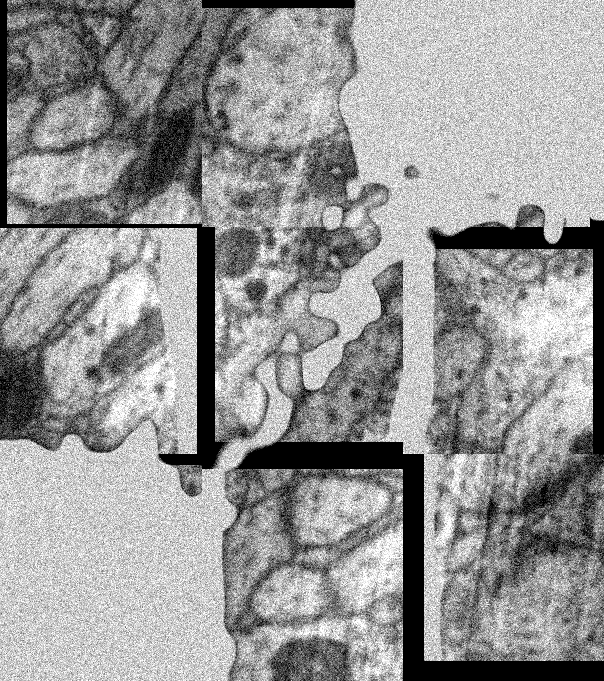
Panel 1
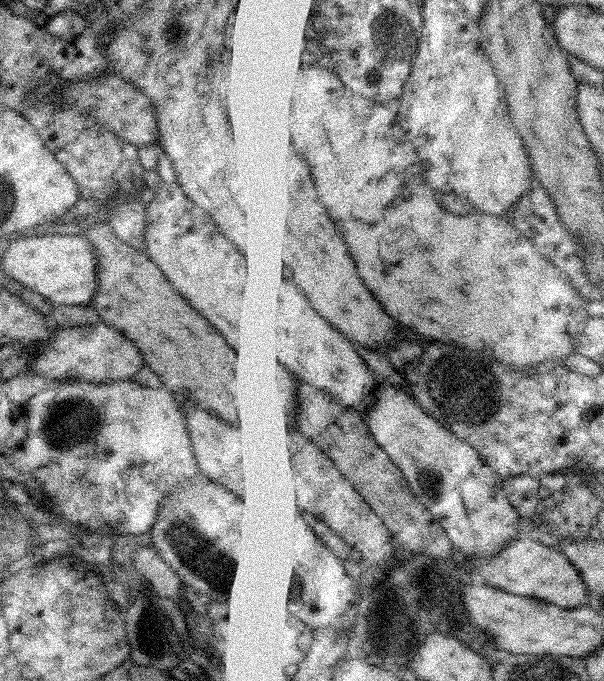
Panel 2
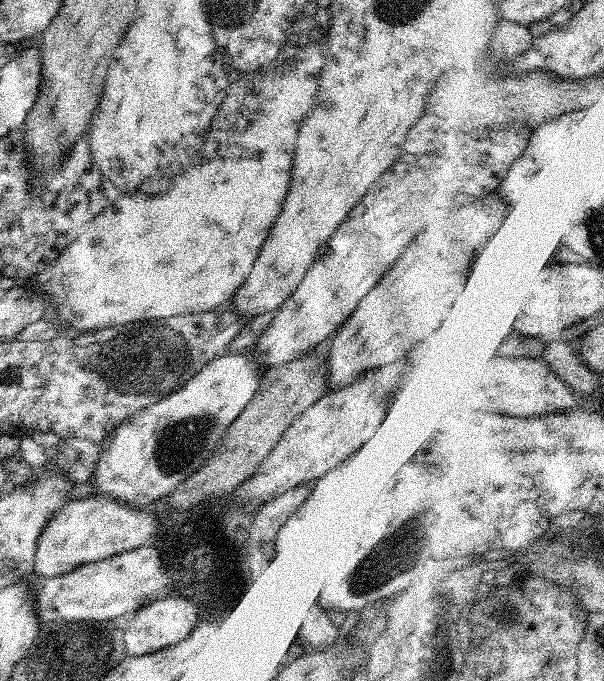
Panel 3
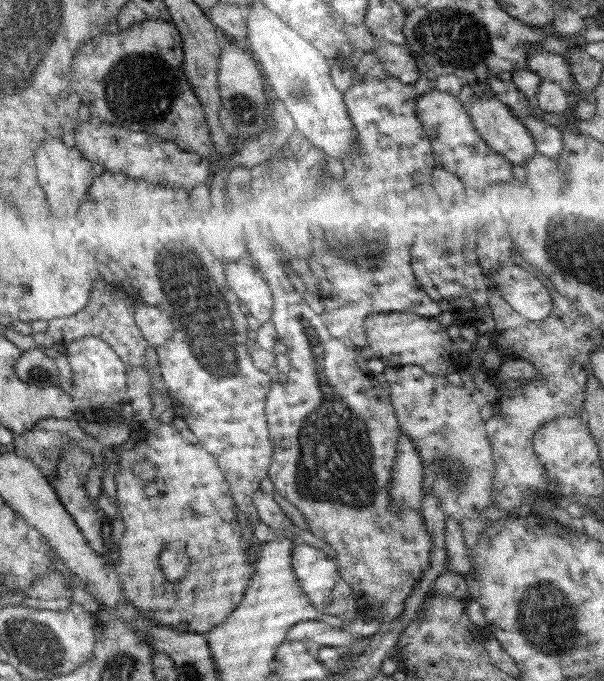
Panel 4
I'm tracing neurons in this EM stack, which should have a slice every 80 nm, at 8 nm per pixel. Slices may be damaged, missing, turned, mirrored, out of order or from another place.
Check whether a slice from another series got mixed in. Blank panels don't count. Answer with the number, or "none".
4

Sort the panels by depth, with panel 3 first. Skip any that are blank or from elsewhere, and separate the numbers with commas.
3, 2, 1

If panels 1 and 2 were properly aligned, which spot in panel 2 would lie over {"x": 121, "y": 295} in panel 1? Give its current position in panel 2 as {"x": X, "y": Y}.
{"x": 230, "y": 521}

